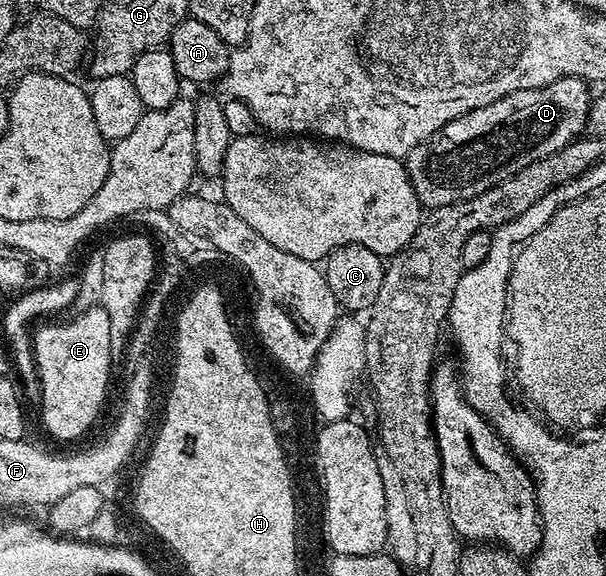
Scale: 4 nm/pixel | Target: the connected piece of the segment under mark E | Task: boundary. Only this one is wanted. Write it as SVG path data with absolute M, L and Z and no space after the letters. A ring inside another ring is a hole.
M103 308L96 309L85 310L70 322L38 325L33 338L37 370L41 373L41 418L50 436L65 442L88 432L109 394L109 373L115 353L113 333L109 313Z

